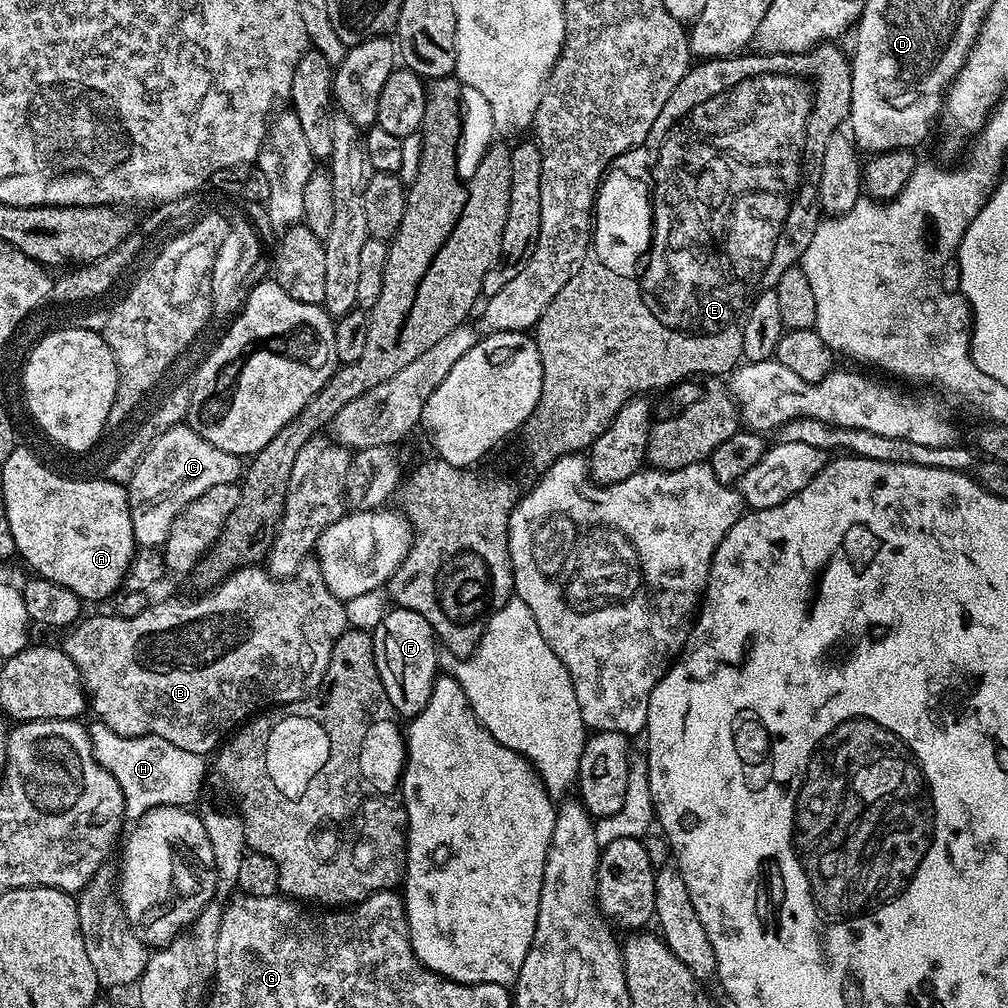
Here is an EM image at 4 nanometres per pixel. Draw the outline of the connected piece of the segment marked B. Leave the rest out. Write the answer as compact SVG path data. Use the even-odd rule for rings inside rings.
M309 558L302 562L302 566L296 571L294 576L284 579L277 578L271 572L260 566L250 568L237 568L232 575L227 576L217 588L205 591L200 594L197 600L164 600L161 604L156 602L149 603L146 610L142 610L142 614L134 614L134 618L122 618L119 614L111 614L112 616L92 616L81 619L67 633L68 636L62 641L64 652L70 658L70 662L74 662L74 666L78 670L81 682L84 683L87 703L90 705L90 712L96 715L95 719L101 724L110 726L110 730L114 730L120 736L157 736L158 738L166 738L166 742L174 742L174 746L178 746L182 750L190 750L191 752L199 752L201 754L212 754L217 751L225 743L229 734L235 733L253 714L259 713L261 710L271 709L273 706L281 704L293 704L304 699L305 696L317 691L320 684L324 681L326 670L330 666L330 654L334 650L334 642L338 642L338 638L343 632L349 631L348 619L346 618L346 610L344 609L344 601L339 600L334 594L330 594L330 590L326 586L326 582L322 578L322 570L316 559ZM244 602L252 602L256 604L256 612L260 614L268 614L274 616L274 632L276 632L276 640L274 644L262 646L268 648L268 652L236 652L228 658L224 658L222 662L218 662L212 668L200 670L200 672L186 672L186 656L192 656L192 648L174 648L174 626L178 624L186 624L192 618L200 618L206 614L214 614L214 612L224 612L224 610L234 610L240 608Z

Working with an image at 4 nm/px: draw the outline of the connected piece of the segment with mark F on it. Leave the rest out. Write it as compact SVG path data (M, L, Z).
M396 606L385 611L382 622L371 633L371 637L378 674L382 678L382 686L386 686L386 698L390 698L390 706L394 706L397 717L417 716L426 710L426 702L430 702L438 675L438 641L430 622L426 622L426 618L414 610Z

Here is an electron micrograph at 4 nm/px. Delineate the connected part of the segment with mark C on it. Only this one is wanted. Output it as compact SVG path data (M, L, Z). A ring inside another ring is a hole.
M181 422L166 430L149 445L147 452L137 462L132 480L126 485L137 545L141 549L159 549L168 540L172 520L187 504L194 502L214 486L236 484L241 476L241 457L230 454L226 450L218 450L218 446L206 442L206 438L202 438L193 428L188 427L187 423Z

